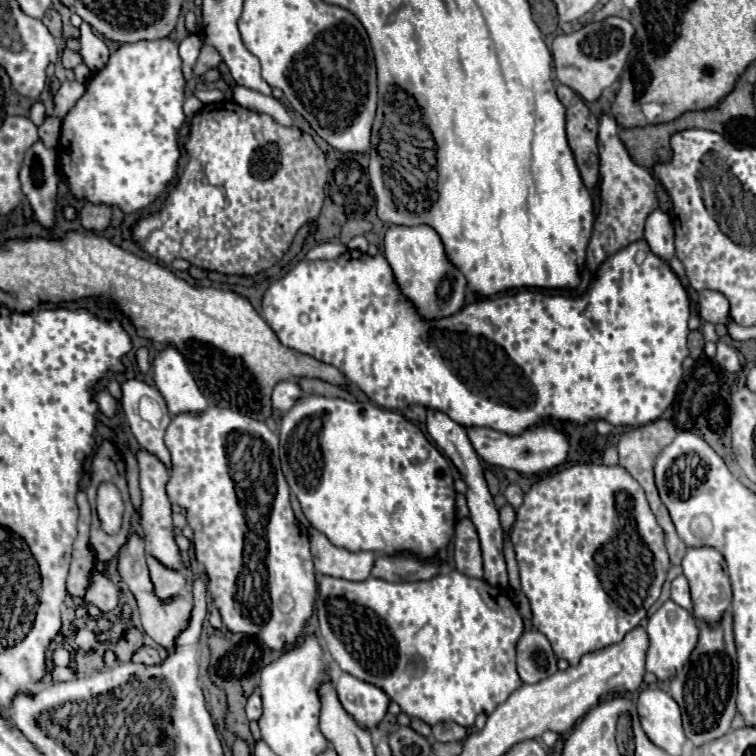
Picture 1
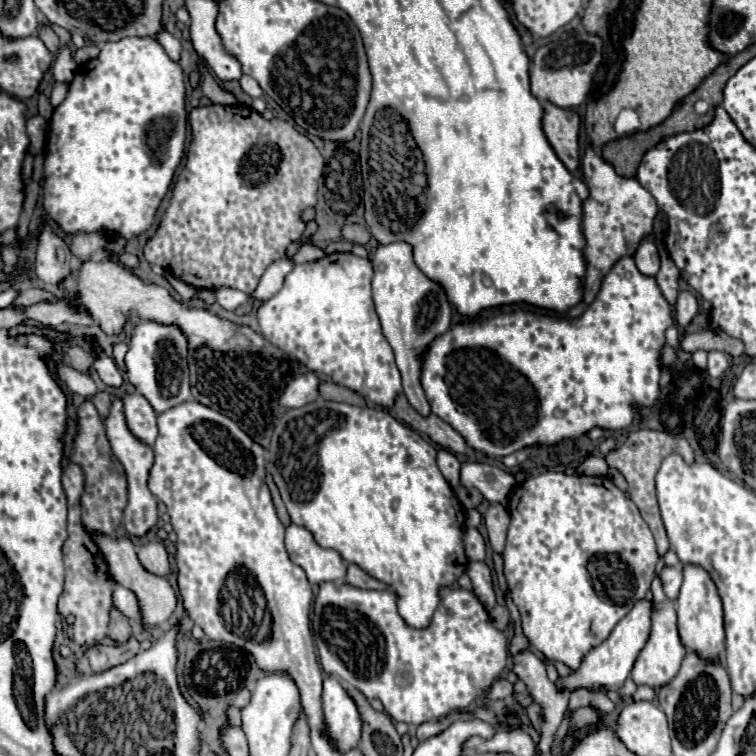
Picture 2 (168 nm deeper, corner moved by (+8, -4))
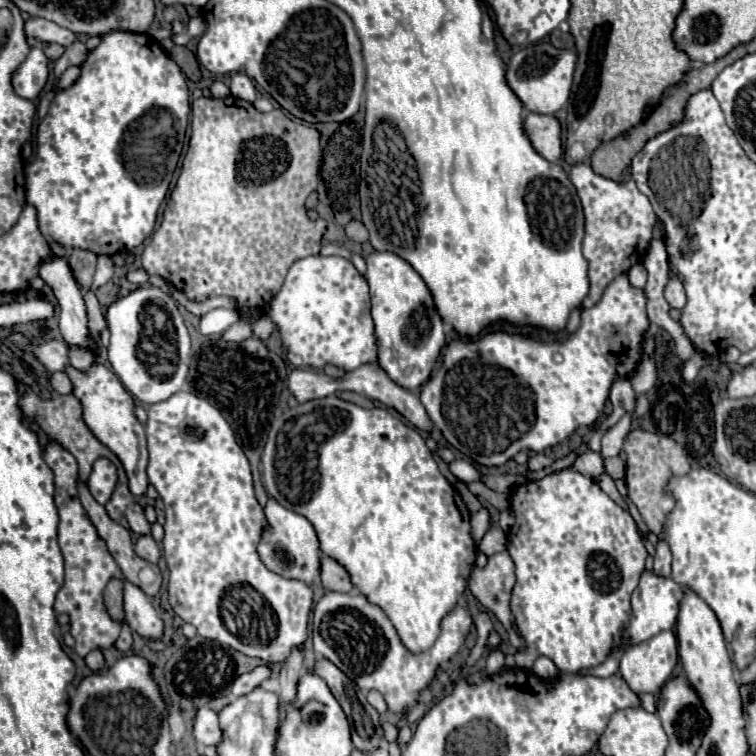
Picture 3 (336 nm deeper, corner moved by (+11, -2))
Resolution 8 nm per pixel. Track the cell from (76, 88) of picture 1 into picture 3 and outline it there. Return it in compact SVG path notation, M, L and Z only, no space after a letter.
M31 18L25 22L27 36L35 36L41 42L57 42L61 46L69 46L75 42L75 34L63 26L57 26L55 22L49 22L45 18Z

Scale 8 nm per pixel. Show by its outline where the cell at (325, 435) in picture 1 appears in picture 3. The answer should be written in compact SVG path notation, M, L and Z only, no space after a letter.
M331 394L331 396L319 398L319 400L313 400L313 402L297 404L295 408L285 410L273 422L273 426L269 430L267 444L265 444L265 452L261 458L261 466L263 466L263 484L265 484L267 494L273 500L277 500L281 506L285 506L287 510L293 510L293 512L305 516L315 526L319 542L321 542L321 550L327 556L341 562L349 570L355 588L359 588L369 598L369 602L373 602L385 610L385 614L389 616L389 620L397 628L397 634L401 636L407 650L409 652L423 652L429 646L433 646L433 642L437 640L437 634L439 634L441 618L459 602L459 598L467 586L467 578L471 574L471 568L475 568L475 544L471 538L469 510L467 510L465 502L461 500L459 492L439 472L439 466L433 460L433 454L427 448L421 434L417 430L405 426L395 416L391 416L385 408L367 410L367 408L345 402L345 400L337 398L335 394Z

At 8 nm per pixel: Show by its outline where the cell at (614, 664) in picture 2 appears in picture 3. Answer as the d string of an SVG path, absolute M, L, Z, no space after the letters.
M643 572L637 590L631 596L631 618L623 630L625 644L635 646L635 644L641 644L643 640L649 640L651 636L659 634L661 630L671 630L677 620L677 612L679 612L677 606L679 606L681 596L683 596L683 588L675 580L657 578L655 574Z

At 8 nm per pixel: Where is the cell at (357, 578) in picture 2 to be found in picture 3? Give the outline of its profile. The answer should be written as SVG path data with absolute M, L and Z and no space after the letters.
M321 554L321 578L323 578L323 586L325 590L333 590L333 592L351 592L355 586L351 582L349 572L333 558Z

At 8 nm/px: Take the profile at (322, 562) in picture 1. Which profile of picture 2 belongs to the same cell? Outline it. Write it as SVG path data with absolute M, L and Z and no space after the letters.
M290 524L286 528L286 552L290 560L300 566L310 584L328 580L342 580L346 576L346 564L336 550L316 544L312 532L304 526Z

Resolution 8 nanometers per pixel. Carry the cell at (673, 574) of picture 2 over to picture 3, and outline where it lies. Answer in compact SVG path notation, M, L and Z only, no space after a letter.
M659 542L657 554L655 554L655 574L669 578L671 576L671 552L665 542Z

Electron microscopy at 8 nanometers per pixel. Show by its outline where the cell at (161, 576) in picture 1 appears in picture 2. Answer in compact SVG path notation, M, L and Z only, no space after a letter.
M148 542L138 550L138 560L142 566L158 576L170 574L170 562L168 562L168 552L160 542Z

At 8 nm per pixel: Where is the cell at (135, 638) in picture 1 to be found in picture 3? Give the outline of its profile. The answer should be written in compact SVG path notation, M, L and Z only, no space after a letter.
M111 580L105 588L105 608L109 612L109 616L115 622L123 622L125 620L125 612L123 612L123 582L119 580Z

